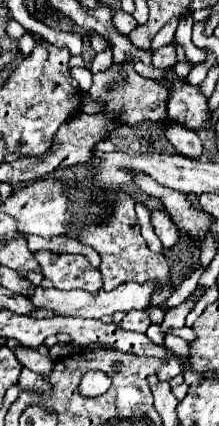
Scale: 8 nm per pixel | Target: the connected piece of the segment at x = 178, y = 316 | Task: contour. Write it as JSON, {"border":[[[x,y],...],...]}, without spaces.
{"border":[[[190,294],[190,296],[188,296],[184,302],[166,313],[163,323],[161,324],[161,330],[164,332],[164,334],[167,333],[170,327],[182,328],[185,326],[186,316],[195,304],[192,296],[194,296],[194,294]]]}

